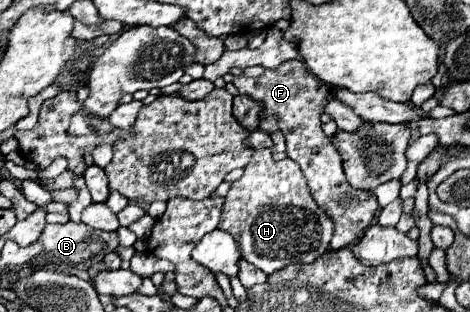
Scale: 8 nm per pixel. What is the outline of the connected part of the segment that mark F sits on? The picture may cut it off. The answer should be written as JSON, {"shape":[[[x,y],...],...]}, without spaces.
{"shape":[[[289,60],[277,70],[265,70],[257,78],[239,76],[233,80],[233,84],[237,86],[239,94],[249,96],[263,106],[261,118],[277,118],[279,130],[285,134],[287,156],[301,166],[301,172],[311,188],[311,196],[333,218],[335,230],[331,250],[351,246],[373,222],[377,198],[373,192],[349,186],[341,166],[341,156],[337,154],[331,138],[327,138],[321,130],[319,118],[323,114],[323,104],[329,98],[329,88],[317,76],[313,76],[301,60]]]}

